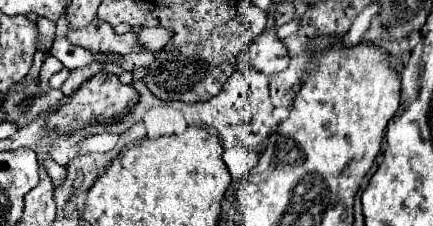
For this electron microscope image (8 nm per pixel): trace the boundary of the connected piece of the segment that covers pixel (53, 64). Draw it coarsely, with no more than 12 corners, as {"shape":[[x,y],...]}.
{"shape":[[47,55],[41,77],[49,79],[51,75],[63,69],[63,63],[53,55]]}

